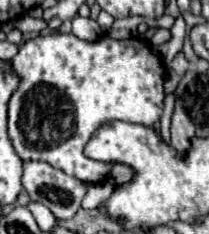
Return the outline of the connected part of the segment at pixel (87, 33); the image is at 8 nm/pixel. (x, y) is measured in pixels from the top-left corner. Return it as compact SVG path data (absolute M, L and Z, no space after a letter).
M84 17L72 19L72 33L84 41L100 39L100 35L104 35L104 31L100 29L100 25L94 19L84 19Z

